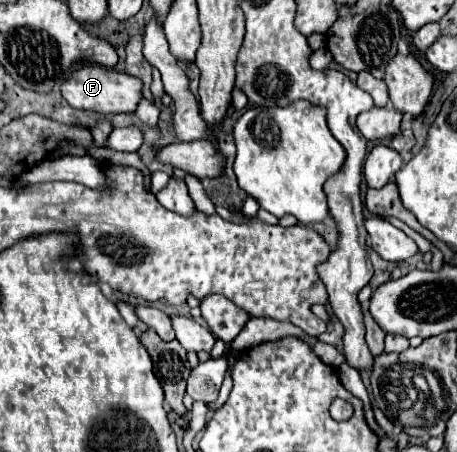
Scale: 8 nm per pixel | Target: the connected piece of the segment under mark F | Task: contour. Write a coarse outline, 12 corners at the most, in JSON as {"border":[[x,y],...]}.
{"border":[[82,66],[60,86],[72,108],[130,114],[142,82]]}

